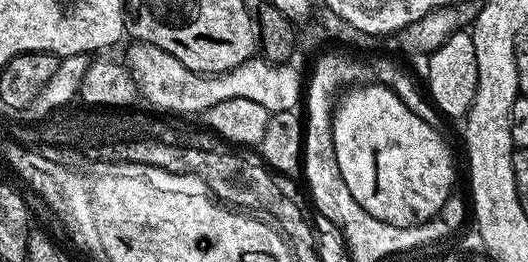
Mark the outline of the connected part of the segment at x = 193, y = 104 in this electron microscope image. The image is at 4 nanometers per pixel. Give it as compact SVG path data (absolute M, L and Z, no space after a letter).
M133 43L133 46L129 49L129 61L127 60L127 69L132 76L133 84L137 86L138 94L142 98L146 97L155 108L166 109L169 115L183 115L179 113L203 115L211 107L215 107L215 103L232 97L255 99L255 103L260 103L263 107L267 107L270 114L296 110L303 99L303 77L300 77L292 67L293 65L289 63L273 64L265 60L263 56L257 55L243 62L238 69L233 69L229 73L202 75L183 67L183 63L179 63L179 59L167 55L159 47L144 43Z

